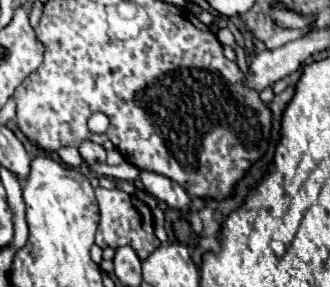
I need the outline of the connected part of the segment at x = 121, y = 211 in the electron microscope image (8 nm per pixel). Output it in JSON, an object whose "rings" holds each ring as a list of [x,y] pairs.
{"rings":[[[97,188],[95,190],[99,208],[101,208],[101,222],[99,222],[99,230],[97,230],[97,238],[95,244],[99,248],[119,248],[125,244],[133,244],[133,246],[143,246],[145,242],[145,254],[139,254],[141,260],[145,260],[157,246],[159,240],[153,236],[153,216],[147,204],[143,204],[139,198],[121,192],[121,190],[105,190],[105,188]]]}

